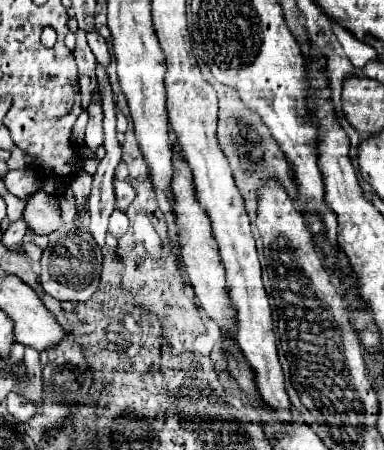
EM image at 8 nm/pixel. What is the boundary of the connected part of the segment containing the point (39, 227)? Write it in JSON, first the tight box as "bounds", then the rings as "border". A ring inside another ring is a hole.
{"bounds":[23,190,63,234],"border":[[[39,190],[27,200],[27,208],[23,216],[35,234],[51,234],[63,228],[57,198],[45,194],[43,190]]]}

